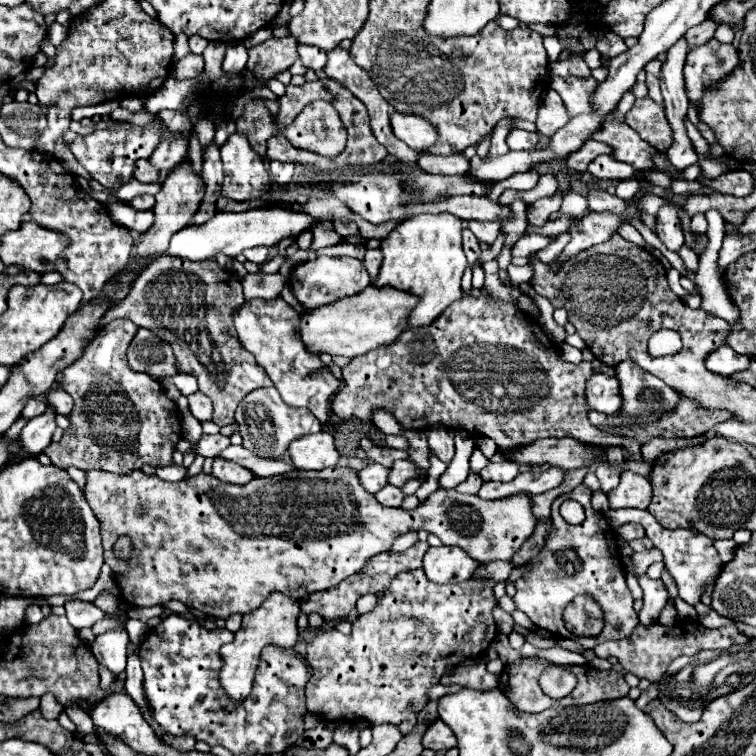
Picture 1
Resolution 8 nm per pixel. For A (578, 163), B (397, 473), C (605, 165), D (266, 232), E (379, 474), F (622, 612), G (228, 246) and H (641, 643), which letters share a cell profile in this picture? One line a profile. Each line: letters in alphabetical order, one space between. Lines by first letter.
A
B
C
D G
E
F
H

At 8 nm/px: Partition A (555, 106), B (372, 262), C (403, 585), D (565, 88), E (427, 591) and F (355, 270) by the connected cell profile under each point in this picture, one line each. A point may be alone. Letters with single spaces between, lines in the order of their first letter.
A
B
C E
D
F

